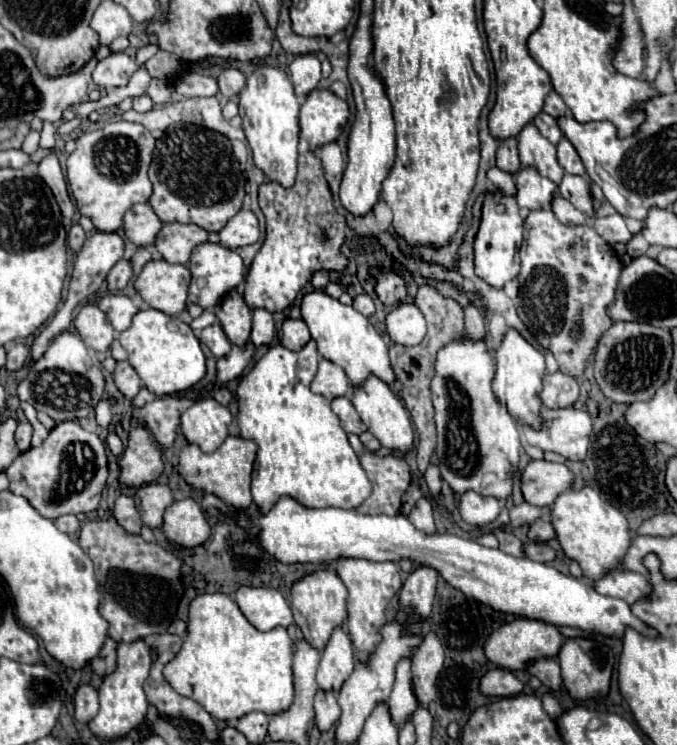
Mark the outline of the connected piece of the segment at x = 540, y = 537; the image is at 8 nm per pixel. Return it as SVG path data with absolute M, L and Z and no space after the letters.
M537 518L529 526L529 540L531 542L549 542L551 538L555 538L555 530L553 530L551 522L545 522L545 520Z

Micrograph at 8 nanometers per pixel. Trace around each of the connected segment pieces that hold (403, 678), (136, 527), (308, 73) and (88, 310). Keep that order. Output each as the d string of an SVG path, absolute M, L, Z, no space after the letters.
M401 658L397 662L395 684L393 684L391 698L387 700L387 706L389 706L389 714L395 726L405 724L411 718L411 712L415 712L417 698L411 686L411 658Z
M121 494L115 502L115 508L113 508L113 516L117 518L117 522L131 534L139 534L141 530L141 514L137 512L137 506L133 502L133 498Z
M311 54L297 56L289 64L289 76L295 86L295 94L299 98L305 98L311 90L317 88L319 80L321 80L321 62Z
M95 304L83 306L77 312L75 328L77 328L79 336L83 338L83 342L97 352L109 350L111 342L115 340L115 330L111 328L107 316Z

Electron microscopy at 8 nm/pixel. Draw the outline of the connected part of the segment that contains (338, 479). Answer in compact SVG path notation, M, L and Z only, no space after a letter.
M309 340L299 352L291 352L277 344L269 348L269 352L253 366L253 370L241 380L237 388L237 424L241 438L253 440L259 446L257 466L251 480L251 494L261 514L267 514L281 496L291 496L305 508L359 508L371 494L371 482L359 464L359 458L351 448L347 434L339 424L339 418L333 414L329 400L309 390L309 384L317 372L317 364L319 354L315 340Z

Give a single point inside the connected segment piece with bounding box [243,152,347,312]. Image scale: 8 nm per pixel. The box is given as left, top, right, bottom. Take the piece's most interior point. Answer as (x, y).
(296, 217)

